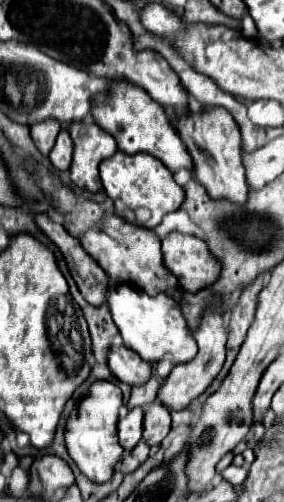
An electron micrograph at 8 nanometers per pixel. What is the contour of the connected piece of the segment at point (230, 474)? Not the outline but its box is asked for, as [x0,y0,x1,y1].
[222,465,248,485]

